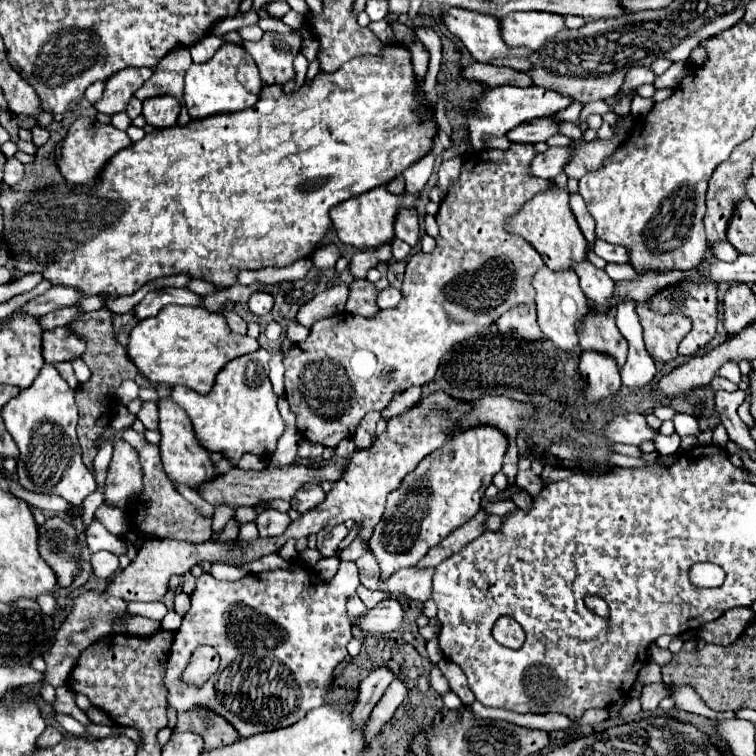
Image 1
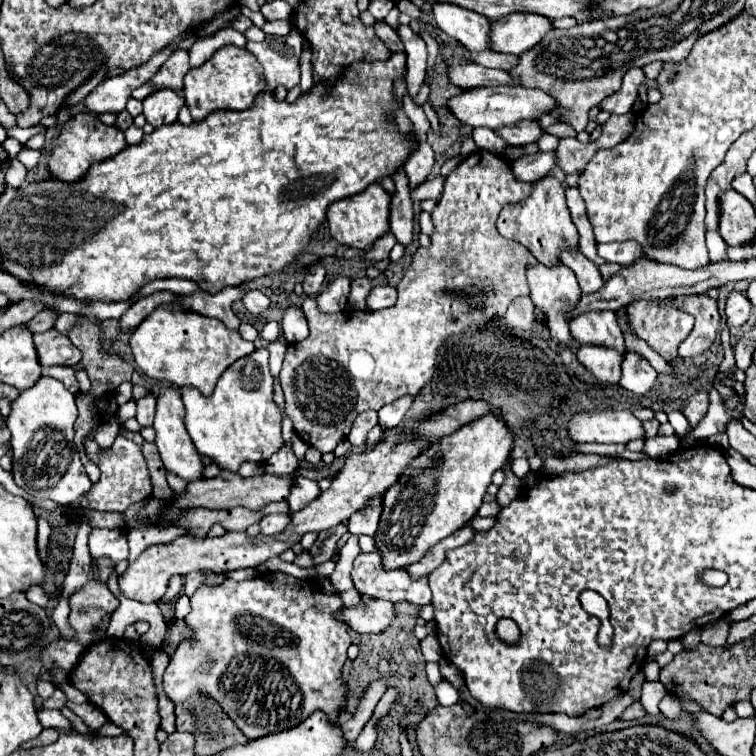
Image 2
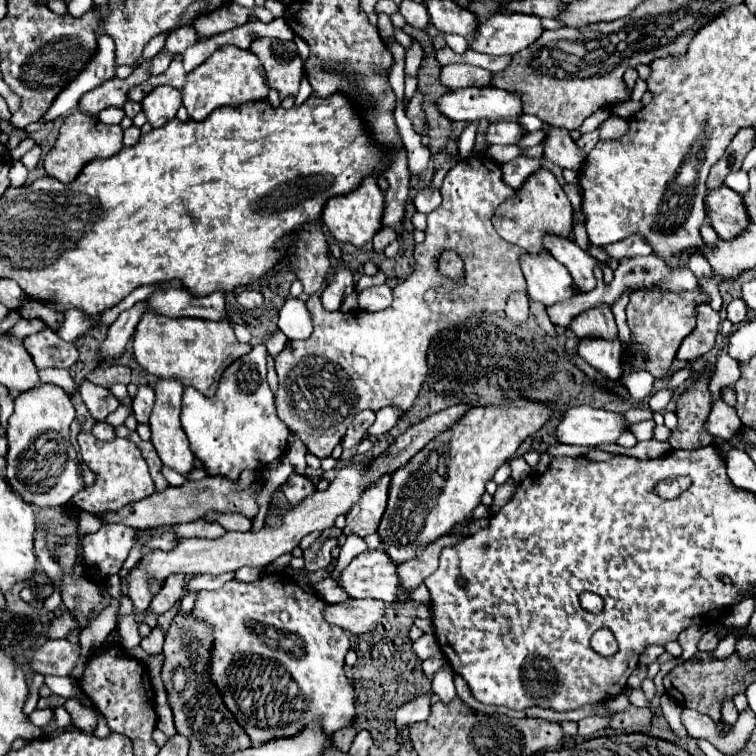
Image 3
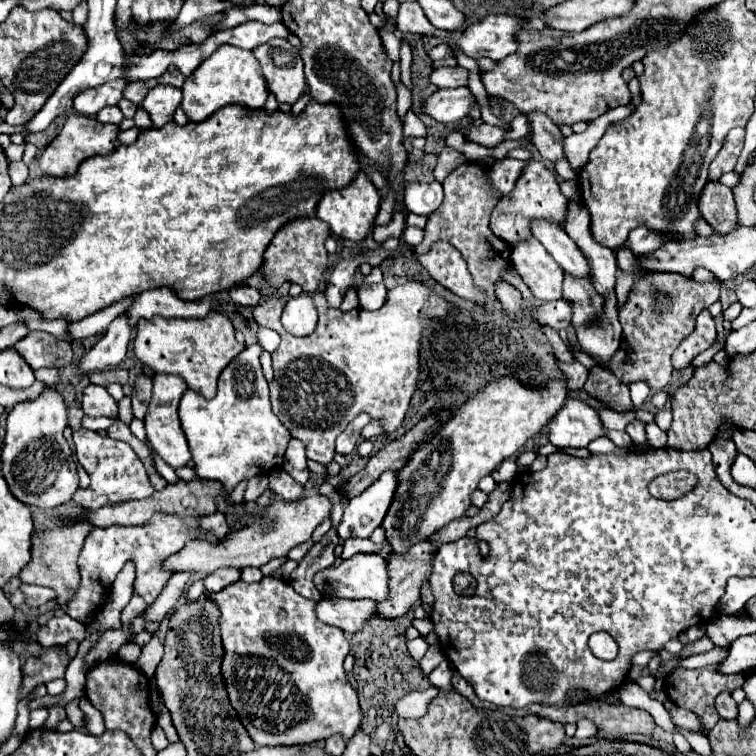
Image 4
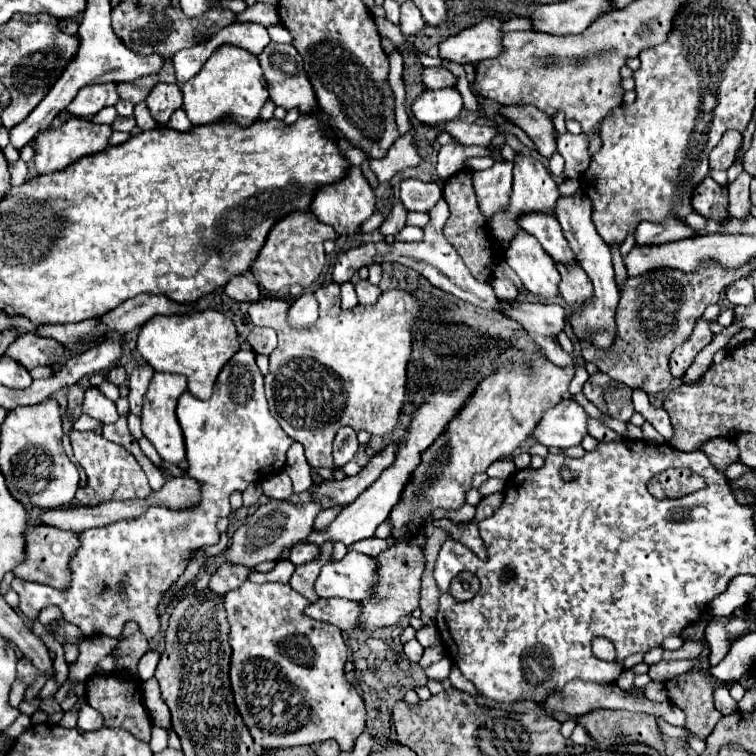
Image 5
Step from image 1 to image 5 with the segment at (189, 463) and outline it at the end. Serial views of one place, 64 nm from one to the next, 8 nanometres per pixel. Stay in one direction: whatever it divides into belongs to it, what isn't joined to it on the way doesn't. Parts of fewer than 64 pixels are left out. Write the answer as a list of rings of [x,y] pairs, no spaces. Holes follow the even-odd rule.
[[[154,372],[154,378],[150,380],[150,386],[144,394],[144,404],[142,404],[142,432],[144,436],[154,444],[162,460],[168,460],[172,464],[178,464],[184,460],[184,438],[174,414],[176,400],[186,392],[186,380],[180,374],[162,374]]]

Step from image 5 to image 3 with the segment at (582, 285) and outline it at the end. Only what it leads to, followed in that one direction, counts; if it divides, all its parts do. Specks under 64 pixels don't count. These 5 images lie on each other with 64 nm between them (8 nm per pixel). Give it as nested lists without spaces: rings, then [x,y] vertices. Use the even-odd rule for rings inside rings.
[[[598,304],[596,308],[580,312],[572,320],[570,328],[578,338],[592,338],[592,336],[616,338],[618,336],[618,328],[616,328],[616,322],[608,304]]]

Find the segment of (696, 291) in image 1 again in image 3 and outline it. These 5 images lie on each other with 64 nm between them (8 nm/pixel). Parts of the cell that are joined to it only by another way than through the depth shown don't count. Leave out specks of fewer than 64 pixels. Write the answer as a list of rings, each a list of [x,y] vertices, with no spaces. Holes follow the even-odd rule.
[[[702,304],[698,308],[698,326],[682,342],[682,348],[678,350],[676,360],[680,360],[680,362],[692,362],[692,360],[704,356],[706,352],[710,352],[714,348],[714,342],[716,342],[718,324],[720,324],[718,312],[714,312],[710,308],[710,304]]]

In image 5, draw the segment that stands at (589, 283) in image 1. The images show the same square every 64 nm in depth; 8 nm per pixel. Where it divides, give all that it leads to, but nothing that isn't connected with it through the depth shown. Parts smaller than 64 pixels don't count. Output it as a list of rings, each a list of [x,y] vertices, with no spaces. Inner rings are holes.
[[[528,212],[524,216],[518,216],[518,226],[536,236],[536,240],[542,244],[542,248],[560,264],[576,264],[576,258],[572,252],[568,252],[568,244],[560,232],[560,224],[556,224],[556,218],[552,214],[540,214],[540,212]]]

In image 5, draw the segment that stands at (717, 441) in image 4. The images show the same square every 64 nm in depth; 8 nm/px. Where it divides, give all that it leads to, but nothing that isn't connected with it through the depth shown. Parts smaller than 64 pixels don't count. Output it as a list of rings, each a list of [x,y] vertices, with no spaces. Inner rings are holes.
[[[716,438],[716,440],[708,440],[706,444],[700,446],[700,450],[708,456],[708,460],[712,462],[712,466],[720,472],[724,472],[724,468],[732,462],[736,462],[738,458],[738,446],[732,440],[724,440],[724,438]]]

